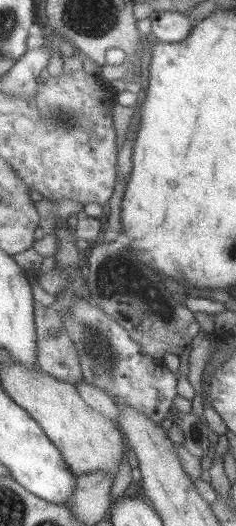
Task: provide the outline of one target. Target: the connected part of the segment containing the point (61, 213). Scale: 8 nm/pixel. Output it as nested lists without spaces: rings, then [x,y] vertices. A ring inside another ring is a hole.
[[[43,198],[39,201],[33,201],[32,206],[34,206],[39,217],[37,225],[45,234],[50,234],[54,226],[57,226],[60,222],[67,221],[69,215],[83,211],[83,203],[71,199],[52,201]]]

